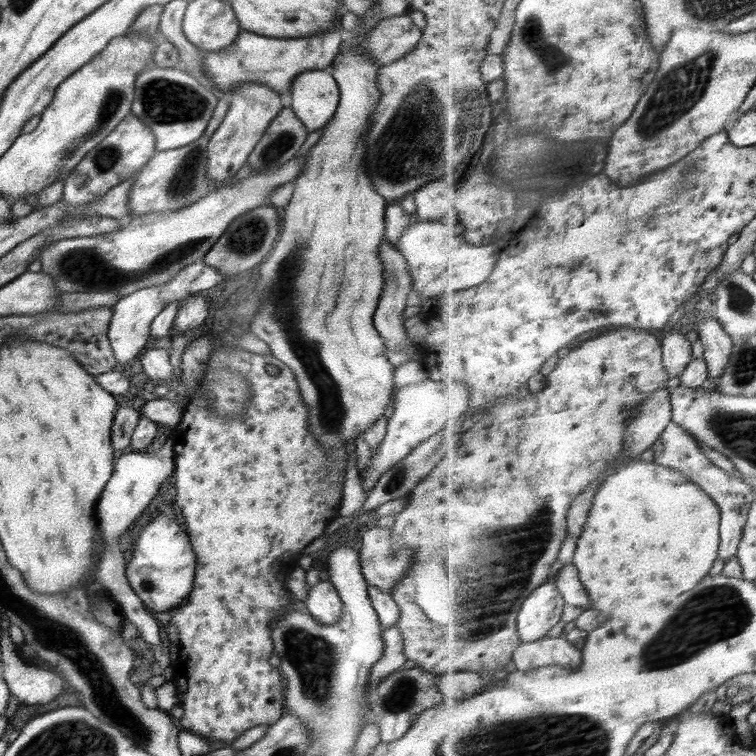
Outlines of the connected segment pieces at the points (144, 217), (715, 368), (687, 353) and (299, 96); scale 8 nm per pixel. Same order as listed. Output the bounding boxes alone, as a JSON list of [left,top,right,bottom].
[[39,147,307,298],[698,313,734,391],[663,326,695,378],[291,70,340,135]]

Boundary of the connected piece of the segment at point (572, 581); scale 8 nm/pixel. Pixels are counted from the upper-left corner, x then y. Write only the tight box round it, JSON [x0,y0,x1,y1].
[554,564,592,609]

